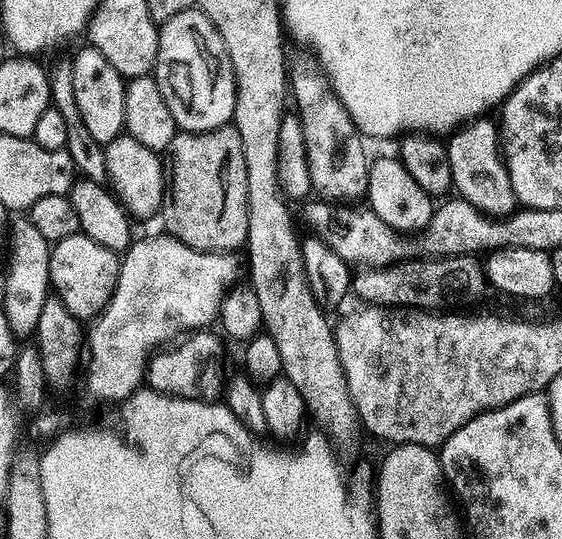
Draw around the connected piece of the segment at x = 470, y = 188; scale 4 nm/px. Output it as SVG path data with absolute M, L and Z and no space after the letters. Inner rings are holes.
M478 118L454 131L448 137L447 147L453 188L460 199L471 202L484 216L504 218L518 211L517 195L505 169L502 149L499 147L499 128L489 118Z

